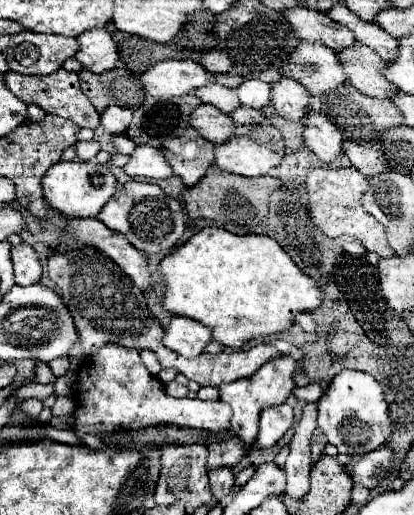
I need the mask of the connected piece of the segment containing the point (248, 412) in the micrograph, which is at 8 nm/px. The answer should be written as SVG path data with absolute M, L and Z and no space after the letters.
M278 356L272 358L270 362L266 362L266 366L262 366L254 376L238 380L238 382L230 382L226 386L220 386L220 400L232 406L232 420L230 420L230 430L246 444L254 444L256 436L258 436L258 420L260 420L260 412L268 406L276 406L282 404L290 398L292 390L294 390L294 360L290 356Z

